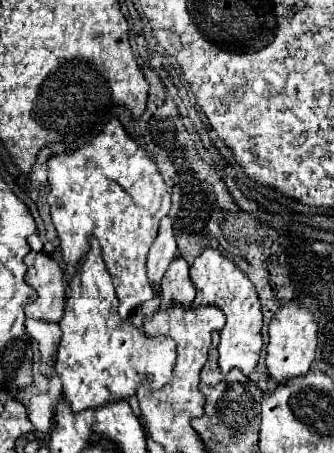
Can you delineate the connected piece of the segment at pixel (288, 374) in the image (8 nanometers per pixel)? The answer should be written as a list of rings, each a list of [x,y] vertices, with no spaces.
[[[289,300],[285,306],[281,306],[271,324],[269,324],[269,344],[267,344],[267,370],[271,378],[281,384],[287,382],[289,378],[303,376],[313,358],[315,358],[315,348],[317,348],[317,322],[311,314],[309,308],[301,306],[297,300]]]

